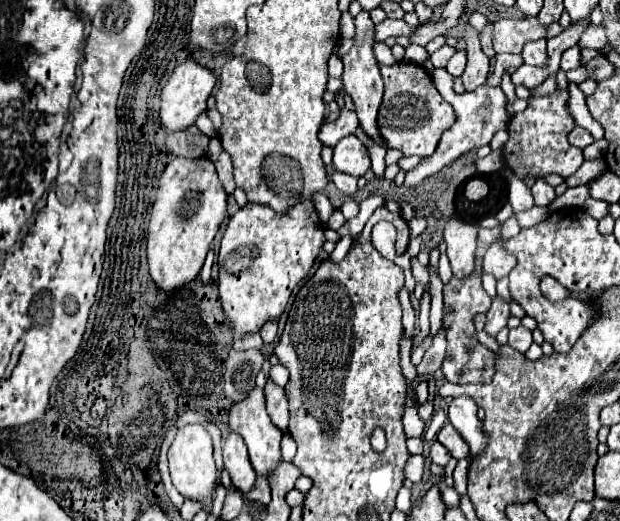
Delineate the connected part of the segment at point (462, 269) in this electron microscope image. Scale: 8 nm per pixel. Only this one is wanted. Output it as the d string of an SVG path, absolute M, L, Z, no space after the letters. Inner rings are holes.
M459 219L447 221L445 243L447 243L447 257L451 261L455 277L465 279L469 277L469 273L473 273L475 241L477 241L477 225Z

